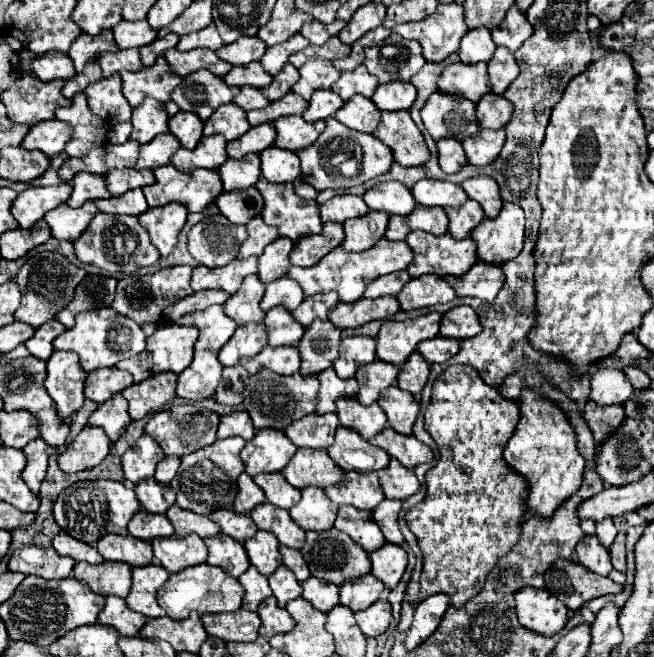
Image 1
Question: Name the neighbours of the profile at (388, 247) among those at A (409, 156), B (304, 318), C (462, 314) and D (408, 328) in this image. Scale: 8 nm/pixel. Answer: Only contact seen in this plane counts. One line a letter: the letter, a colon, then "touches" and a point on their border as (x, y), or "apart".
A: apart
B: touches (325, 293)
C: apart
D: apart

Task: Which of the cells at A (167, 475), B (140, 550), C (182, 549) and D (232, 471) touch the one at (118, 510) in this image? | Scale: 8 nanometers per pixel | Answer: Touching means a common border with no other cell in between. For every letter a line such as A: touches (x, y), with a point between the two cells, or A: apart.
A: apart
B: touches (111, 534)
C: apart
D: apart

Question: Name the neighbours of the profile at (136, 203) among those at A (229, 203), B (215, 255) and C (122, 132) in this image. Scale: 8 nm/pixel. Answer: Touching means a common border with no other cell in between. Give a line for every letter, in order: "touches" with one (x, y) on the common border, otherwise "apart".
A: apart
B: apart
C: apart

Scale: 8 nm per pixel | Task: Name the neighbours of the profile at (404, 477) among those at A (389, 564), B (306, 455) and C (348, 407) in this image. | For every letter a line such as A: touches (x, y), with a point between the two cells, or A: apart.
A: apart
B: apart
C: apart

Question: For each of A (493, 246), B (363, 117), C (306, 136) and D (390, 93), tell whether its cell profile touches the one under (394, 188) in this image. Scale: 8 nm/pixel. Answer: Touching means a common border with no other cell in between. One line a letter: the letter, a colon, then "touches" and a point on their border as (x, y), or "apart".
A: apart
B: apart
C: apart
D: apart

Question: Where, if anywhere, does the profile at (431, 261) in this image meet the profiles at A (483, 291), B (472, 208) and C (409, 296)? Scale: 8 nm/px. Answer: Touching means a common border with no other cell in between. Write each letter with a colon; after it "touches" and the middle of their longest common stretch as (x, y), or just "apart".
A: touches (463, 273)
B: touches (457, 239)
C: touches (428, 273)

